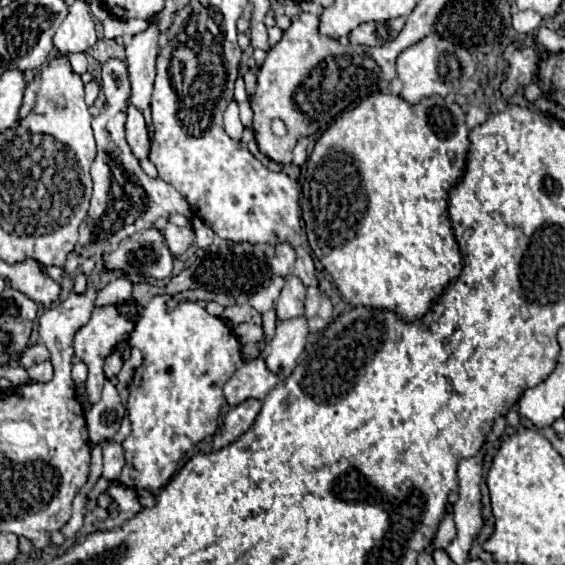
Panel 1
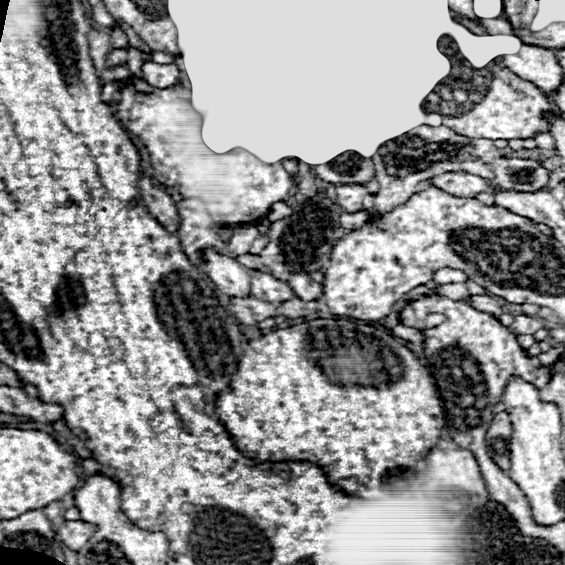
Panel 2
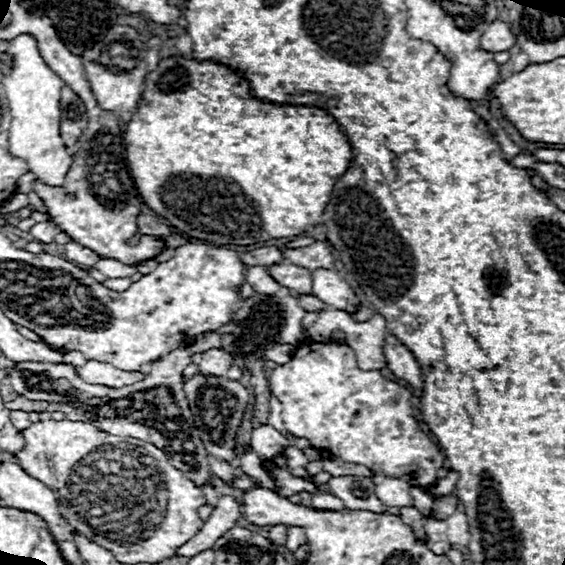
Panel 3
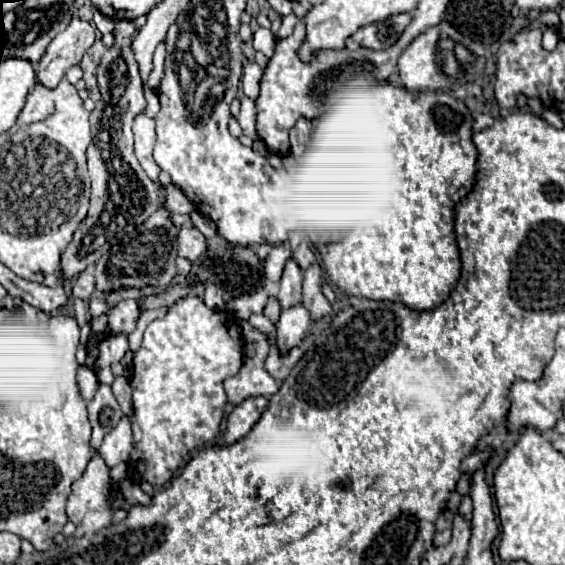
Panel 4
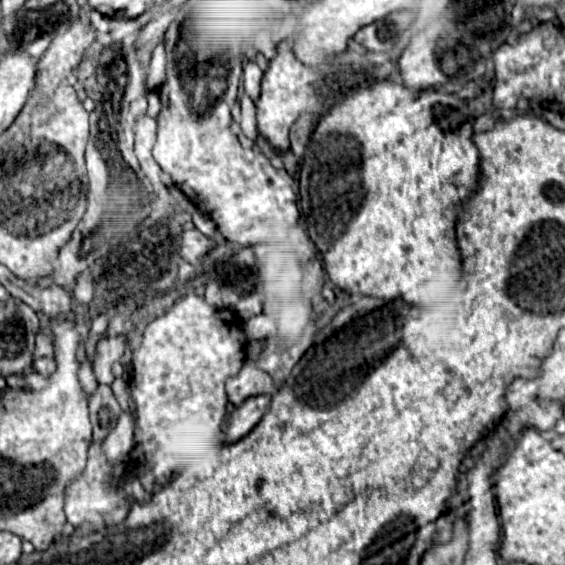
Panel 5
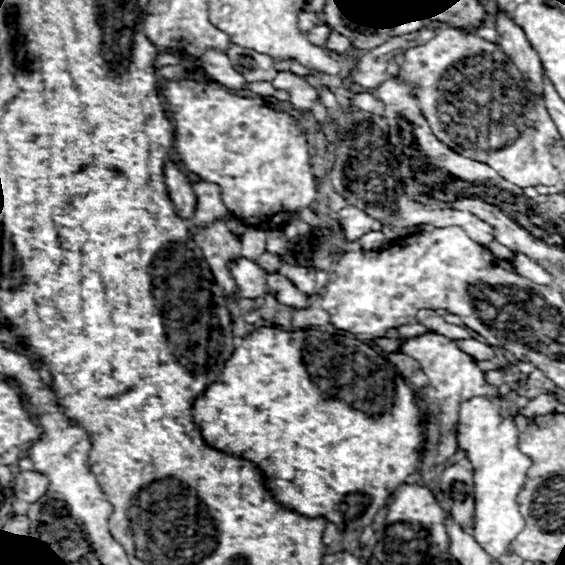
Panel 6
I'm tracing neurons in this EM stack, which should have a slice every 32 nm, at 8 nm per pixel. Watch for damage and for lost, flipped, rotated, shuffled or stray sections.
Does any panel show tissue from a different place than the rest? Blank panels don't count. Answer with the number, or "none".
none

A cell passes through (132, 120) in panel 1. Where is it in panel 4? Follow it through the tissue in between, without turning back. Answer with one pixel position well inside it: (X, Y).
(144, 127)

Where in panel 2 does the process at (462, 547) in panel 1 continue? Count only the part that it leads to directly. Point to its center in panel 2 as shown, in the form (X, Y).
(15, 402)

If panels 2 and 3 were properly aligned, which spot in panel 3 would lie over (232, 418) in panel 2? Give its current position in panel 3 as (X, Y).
(337, 148)

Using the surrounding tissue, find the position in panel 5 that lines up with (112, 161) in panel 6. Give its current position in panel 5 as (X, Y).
(253, 490)

